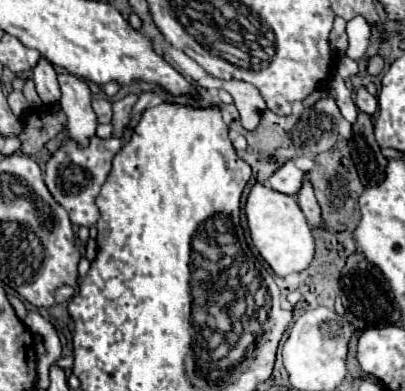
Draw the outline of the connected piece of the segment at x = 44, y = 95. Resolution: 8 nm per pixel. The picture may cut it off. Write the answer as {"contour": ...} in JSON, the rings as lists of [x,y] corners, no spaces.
{"contour":[[[40,59],[38,65],[34,67],[34,83],[38,97],[42,99],[44,105],[54,105],[60,101],[60,87],[56,81],[56,71],[46,59]]]}

